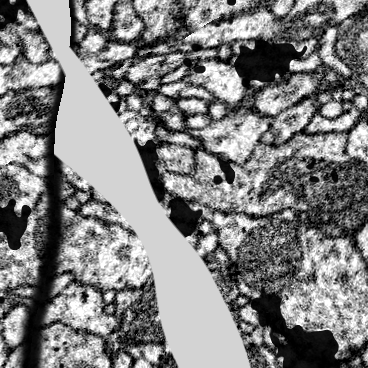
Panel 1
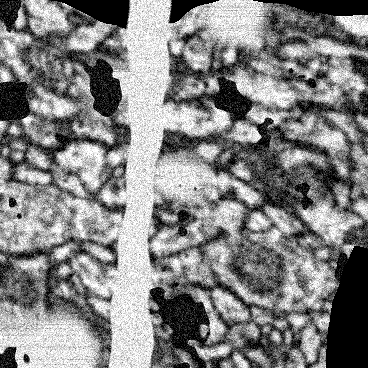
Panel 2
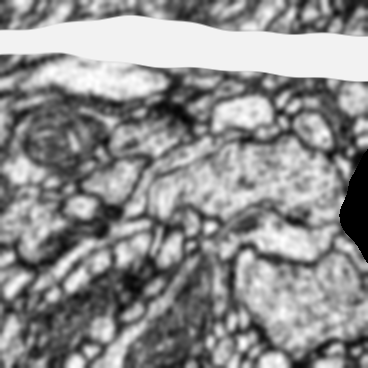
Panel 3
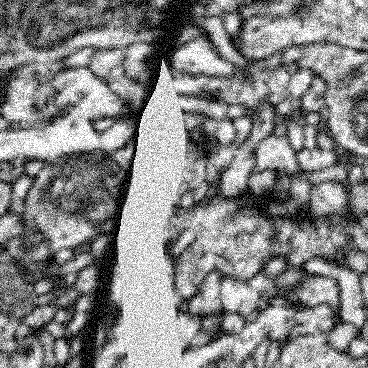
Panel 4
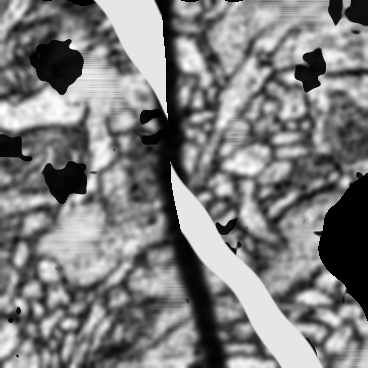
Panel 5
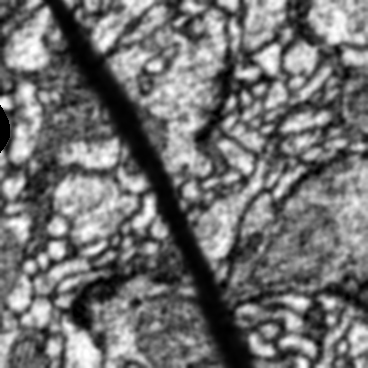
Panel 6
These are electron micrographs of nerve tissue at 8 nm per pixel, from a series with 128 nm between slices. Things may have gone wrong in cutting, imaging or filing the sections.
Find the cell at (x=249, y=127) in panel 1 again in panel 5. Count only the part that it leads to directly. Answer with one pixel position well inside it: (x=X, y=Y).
(x=250, y=160)

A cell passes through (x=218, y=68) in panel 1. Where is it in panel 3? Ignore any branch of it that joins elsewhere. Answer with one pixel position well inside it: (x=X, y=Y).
(x=116, y=80)

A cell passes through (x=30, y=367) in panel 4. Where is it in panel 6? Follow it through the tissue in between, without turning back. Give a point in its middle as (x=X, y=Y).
(x=20, y=300)

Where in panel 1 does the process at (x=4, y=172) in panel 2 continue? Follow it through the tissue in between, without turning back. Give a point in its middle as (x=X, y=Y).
(x=361, y=148)

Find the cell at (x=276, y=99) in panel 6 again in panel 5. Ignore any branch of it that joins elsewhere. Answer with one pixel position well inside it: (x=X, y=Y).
(x=253, y=114)

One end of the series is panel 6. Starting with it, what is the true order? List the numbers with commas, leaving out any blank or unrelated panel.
6, 5, 4, 3, 2, 1

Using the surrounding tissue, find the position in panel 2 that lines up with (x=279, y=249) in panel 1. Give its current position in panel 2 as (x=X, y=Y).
(x=4, y=274)

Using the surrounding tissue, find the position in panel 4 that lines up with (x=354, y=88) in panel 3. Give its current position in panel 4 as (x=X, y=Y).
(x=360, y=134)

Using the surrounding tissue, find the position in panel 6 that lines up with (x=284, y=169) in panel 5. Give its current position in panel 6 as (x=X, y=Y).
(x=314, y=143)

